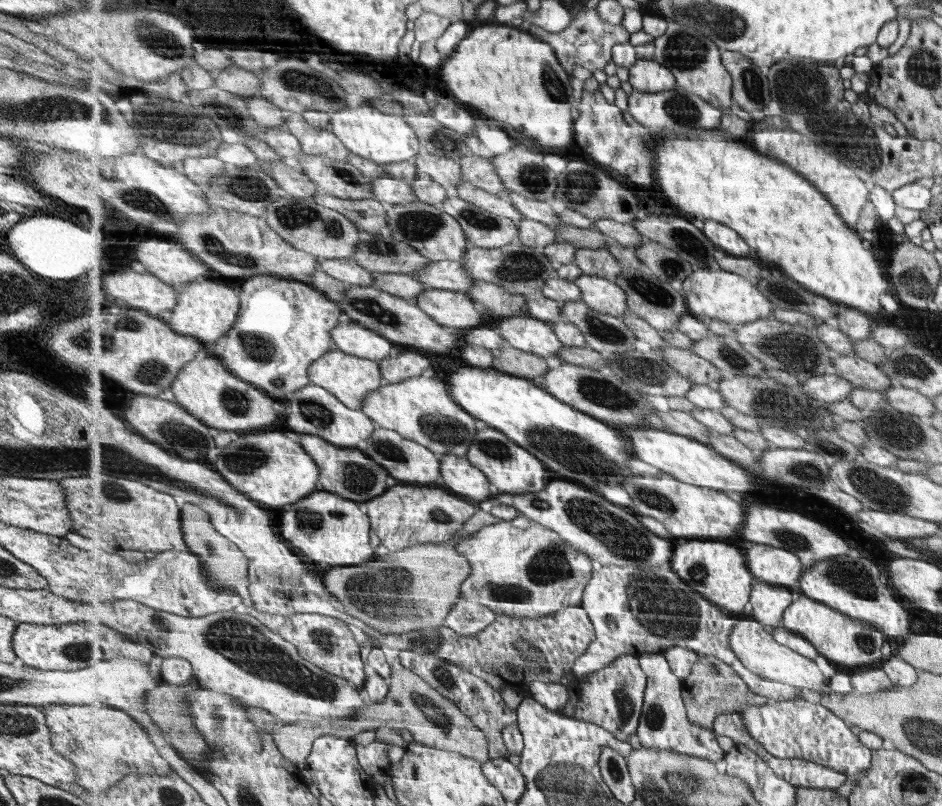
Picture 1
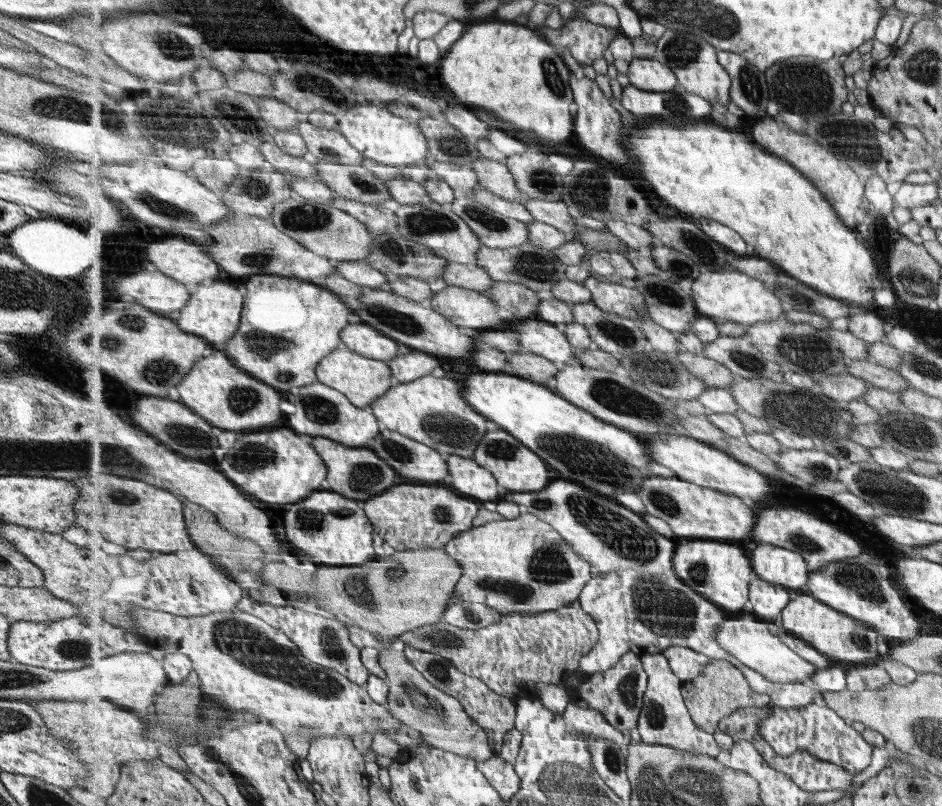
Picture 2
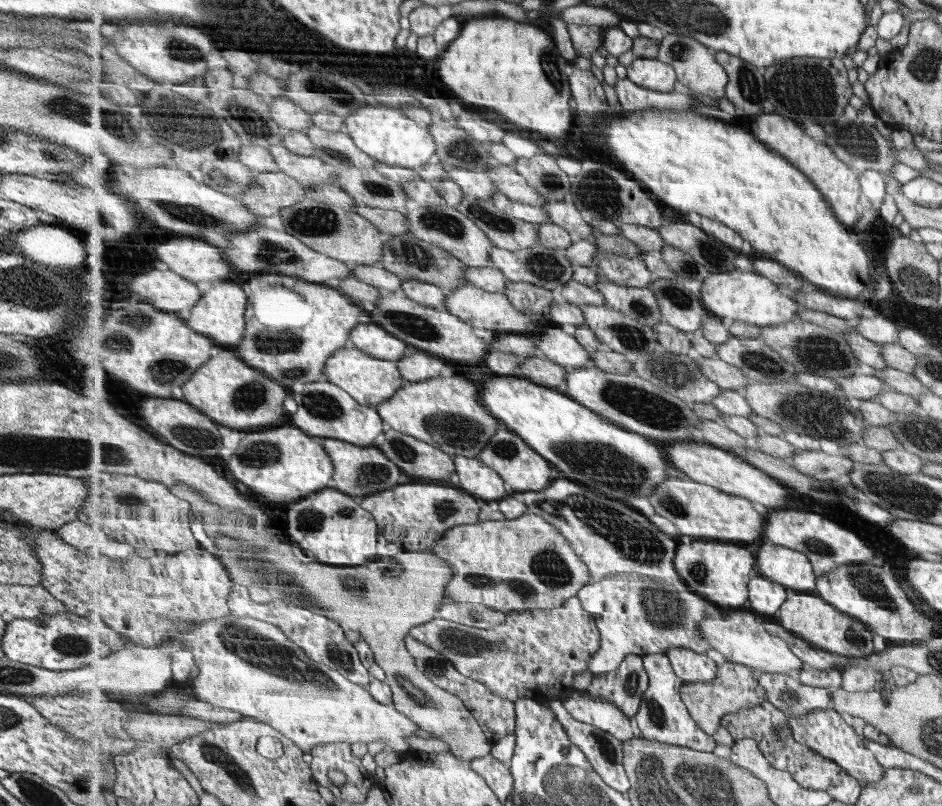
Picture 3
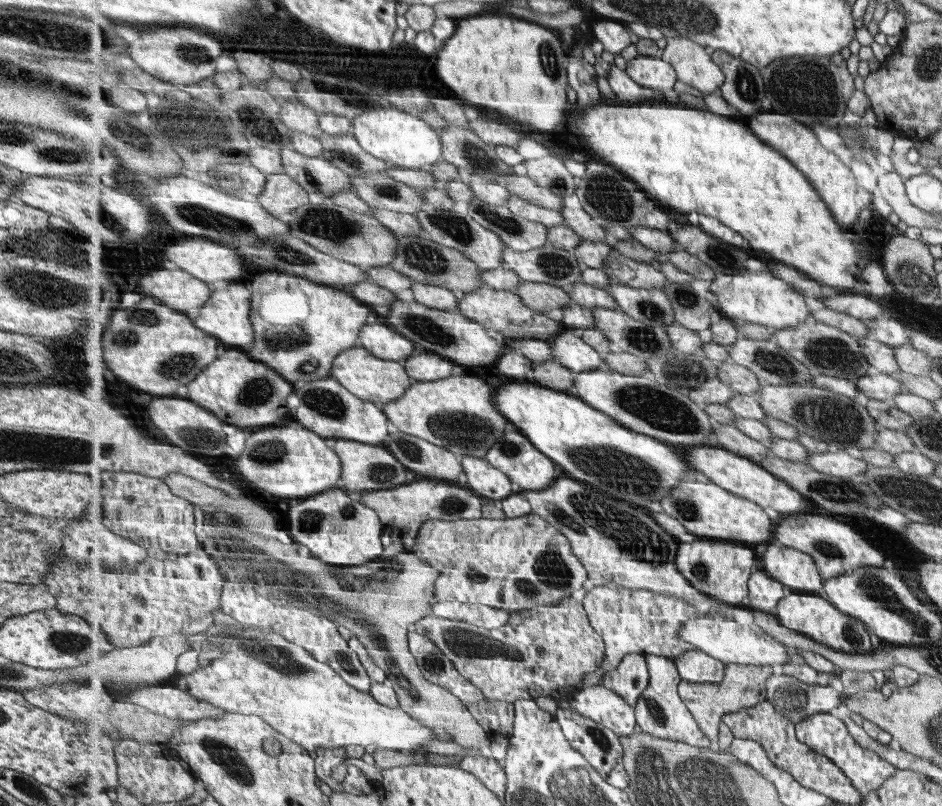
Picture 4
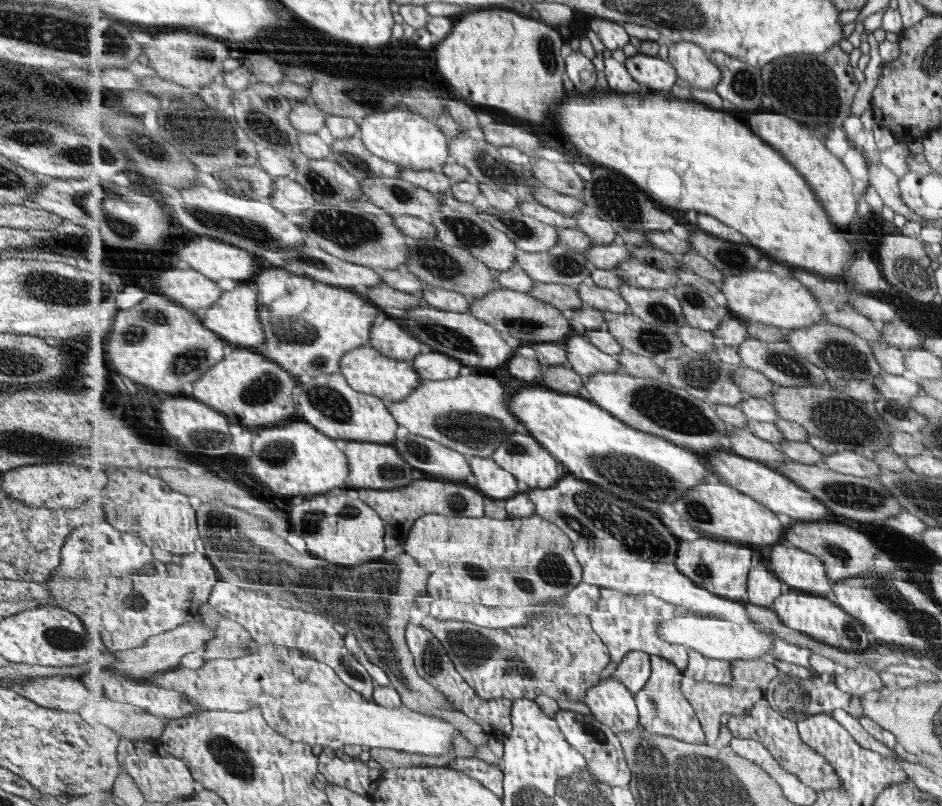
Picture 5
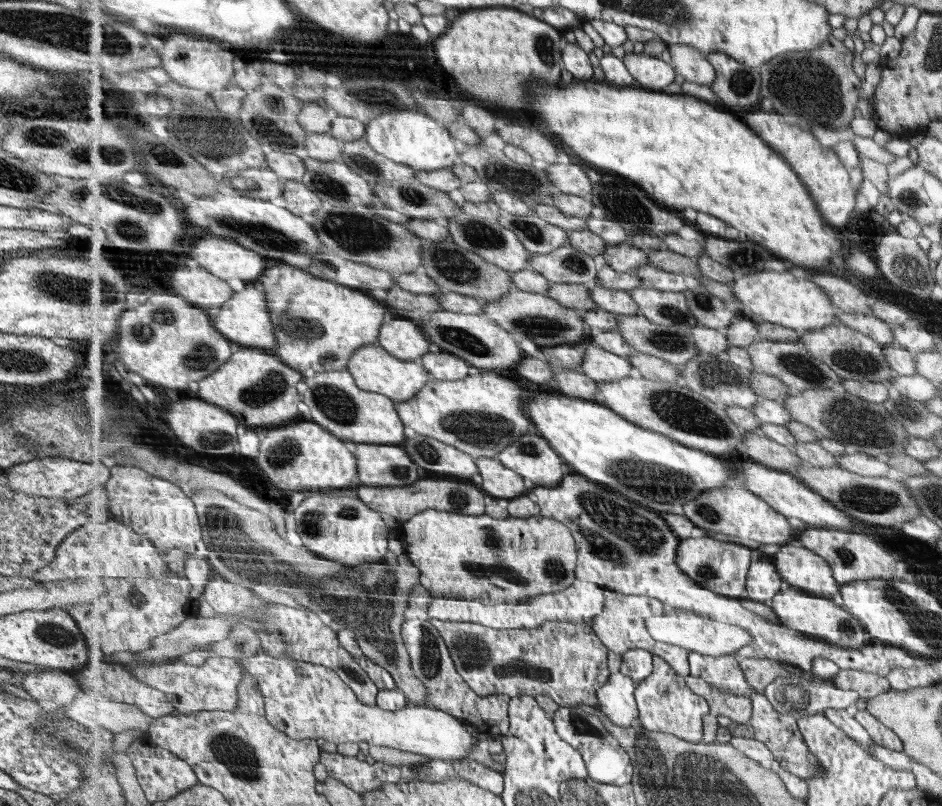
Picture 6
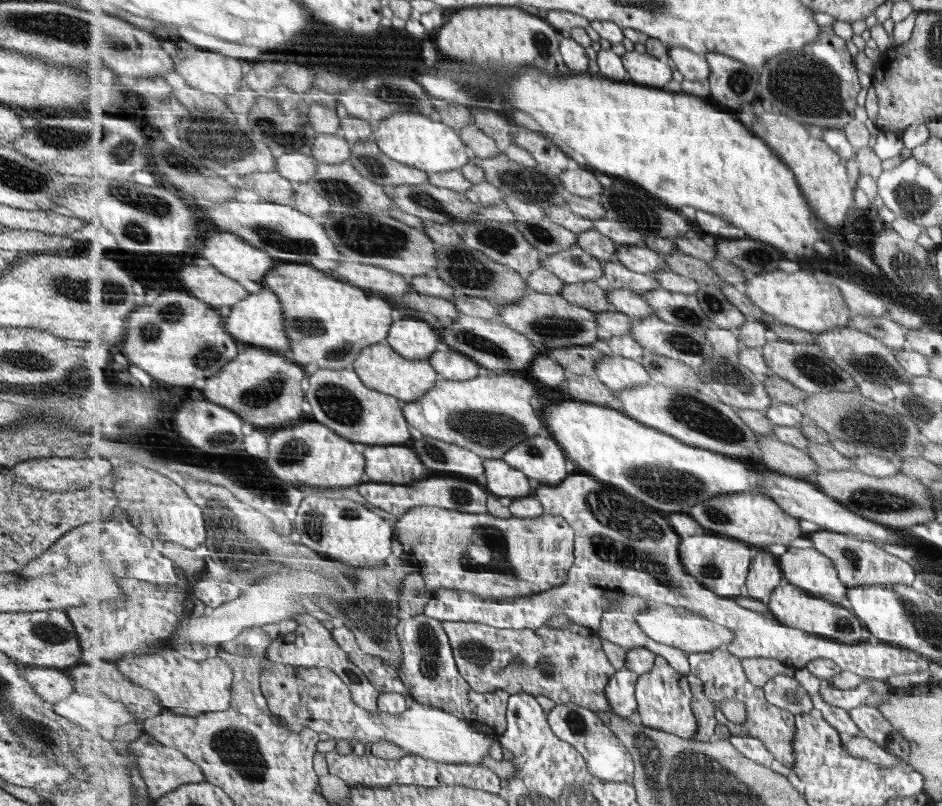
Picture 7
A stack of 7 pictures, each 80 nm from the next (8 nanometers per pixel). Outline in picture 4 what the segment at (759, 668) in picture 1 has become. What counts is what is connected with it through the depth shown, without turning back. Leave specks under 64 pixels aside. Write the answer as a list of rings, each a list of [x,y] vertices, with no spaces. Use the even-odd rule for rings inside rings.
[[[724,615],[695,617],[686,620],[678,633],[683,640],[696,646],[699,651],[704,651],[725,664],[771,666],[776,669],[785,664],[791,664],[787,653],[788,647],[756,623],[749,626],[741,625]]]

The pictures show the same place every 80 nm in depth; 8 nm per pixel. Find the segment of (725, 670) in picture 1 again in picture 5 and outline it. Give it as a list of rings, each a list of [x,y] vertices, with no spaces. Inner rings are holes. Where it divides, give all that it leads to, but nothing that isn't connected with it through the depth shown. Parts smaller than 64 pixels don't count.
[[[734,660],[731,661],[731,670],[733,670],[733,682],[728,685],[719,685],[708,681],[697,681],[688,676],[683,677],[681,690],[685,698],[695,707],[695,712],[699,716],[701,728],[705,732],[705,743],[709,746],[717,745],[719,738],[718,729],[723,716],[745,718],[753,712],[755,704],[765,699],[767,686],[771,684],[773,678],[781,675],[779,668],[772,664],[771,660]]]

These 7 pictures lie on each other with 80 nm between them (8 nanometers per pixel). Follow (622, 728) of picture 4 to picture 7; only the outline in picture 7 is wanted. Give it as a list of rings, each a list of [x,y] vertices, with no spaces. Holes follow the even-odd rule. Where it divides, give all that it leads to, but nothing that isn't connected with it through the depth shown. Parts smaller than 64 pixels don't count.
[[[624,667],[614,674],[605,690],[605,698],[613,705],[614,713],[628,720],[638,710],[636,686],[640,676]]]

